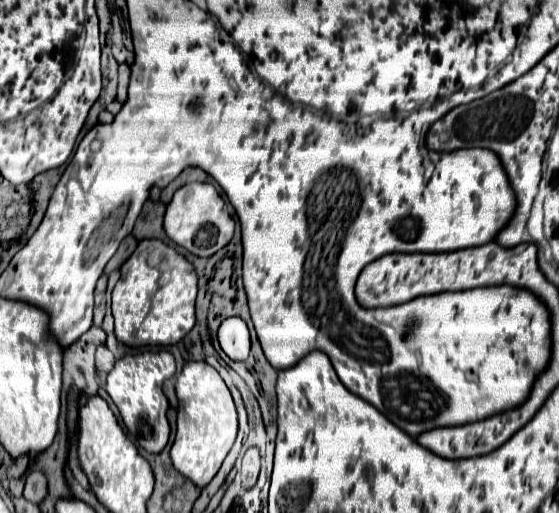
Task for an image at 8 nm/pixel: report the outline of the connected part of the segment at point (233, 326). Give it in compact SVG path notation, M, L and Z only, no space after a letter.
M227 317L219 327L219 345L233 361L247 361L251 353L249 327L243 317Z

